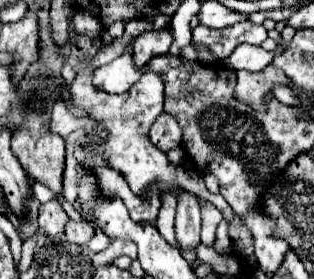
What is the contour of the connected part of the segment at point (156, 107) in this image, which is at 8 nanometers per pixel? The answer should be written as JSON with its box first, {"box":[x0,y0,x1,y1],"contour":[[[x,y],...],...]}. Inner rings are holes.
{"box":[68,60,178,194],"contour":[[[88,60],[80,62],[80,68],[76,72],[76,80],[68,86],[72,92],[72,102],[76,106],[82,106],[90,110],[90,118],[98,122],[98,128],[104,128],[110,132],[108,140],[104,144],[94,142],[92,152],[96,158],[102,158],[110,168],[124,174],[126,182],[130,184],[132,192],[146,194],[146,188],[150,182],[158,182],[164,194],[164,186],[178,186],[174,166],[166,158],[164,152],[160,152],[150,140],[148,140],[148,128],[152,122],[164,112],[164,82],[162,74],[154,70],[144,70],[140,80],[124,94],[106,94],[96,88],[92,88],[92,72],[88,70]]]}

